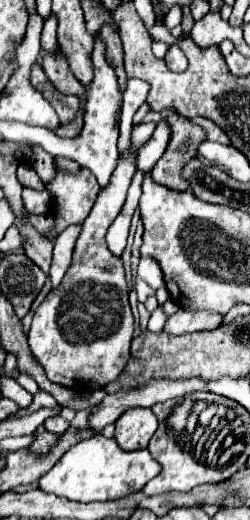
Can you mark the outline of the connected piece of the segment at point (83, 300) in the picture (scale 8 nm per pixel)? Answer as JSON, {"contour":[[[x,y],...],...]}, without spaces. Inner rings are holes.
{"contour":[[[138,124],[132,130],[132,146],[118,160],[114,176],[106,188],[100,190],[98,200],[84,220],[78,236],[74,258],[64,274],[64,280],[52,290],[38,306],[28,332],[28,346],[38,364],[46,370],[46,376],[66,388],[98,390],[116,380],[130,358],[130,342],[134,332],[134,318],[128,304],[128,286],[124,280],[122,260],[112,256],[106,248],[106,228],[118,216],[130,180],[136,172],[136,152],[150,138],[156,124]]]}

